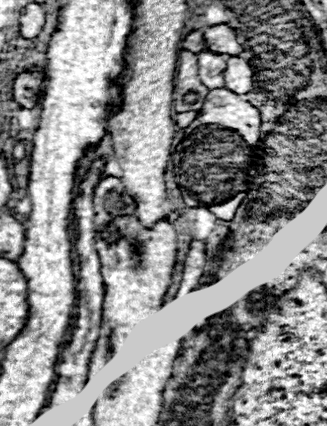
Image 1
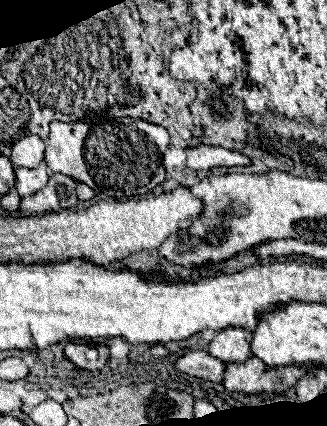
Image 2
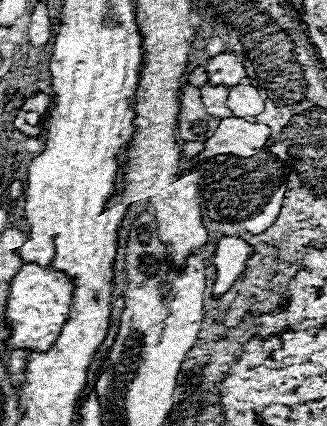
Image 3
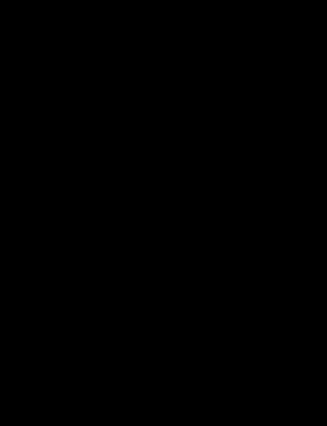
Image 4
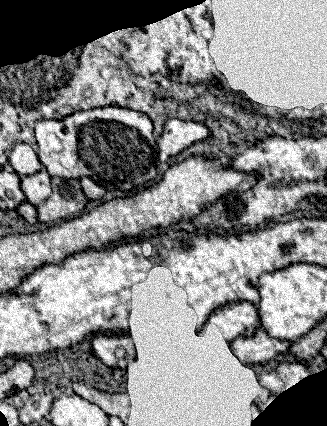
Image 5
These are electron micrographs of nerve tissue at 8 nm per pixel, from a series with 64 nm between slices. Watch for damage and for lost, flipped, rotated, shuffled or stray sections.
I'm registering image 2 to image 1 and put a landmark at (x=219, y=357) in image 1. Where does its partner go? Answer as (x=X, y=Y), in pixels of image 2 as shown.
(x=278, y=142)

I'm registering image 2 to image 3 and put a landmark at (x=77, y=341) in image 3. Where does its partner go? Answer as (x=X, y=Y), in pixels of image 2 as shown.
(x=315, y=280)

